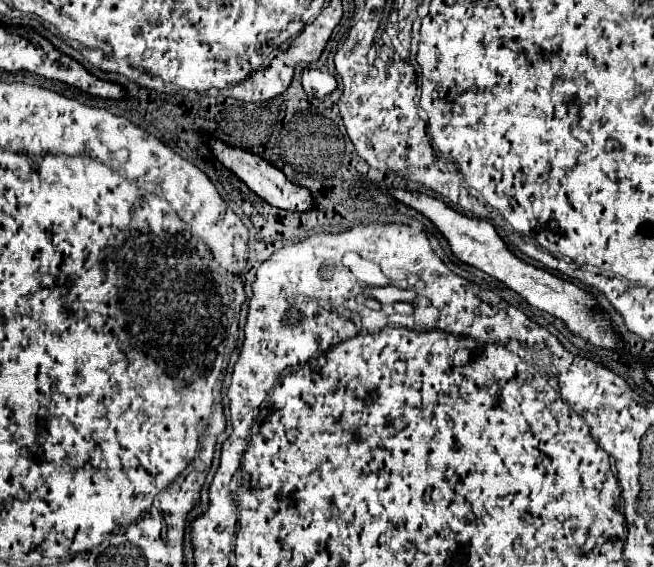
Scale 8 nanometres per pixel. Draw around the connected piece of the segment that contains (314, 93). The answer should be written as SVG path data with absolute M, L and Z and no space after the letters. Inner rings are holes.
M305 69L301 81L303 81L303 89L307 91L307 95L311 95L315 99L323 99L325 95L329 95L337 89L335 77L329 73L323 73L319 69Z

